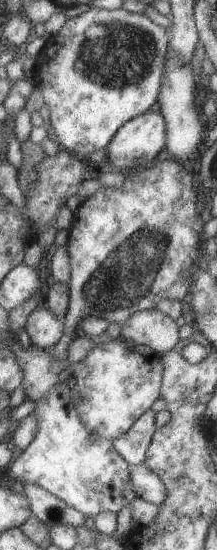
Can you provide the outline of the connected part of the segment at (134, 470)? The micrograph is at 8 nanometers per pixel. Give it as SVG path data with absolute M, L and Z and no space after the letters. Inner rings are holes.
M143 461L136 465L128 465L128 475L135 497L155 505L165 498L166 490L163 483Z

